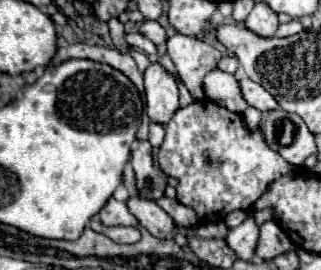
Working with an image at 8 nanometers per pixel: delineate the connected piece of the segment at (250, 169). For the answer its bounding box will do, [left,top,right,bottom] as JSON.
[158,100,292,222]

